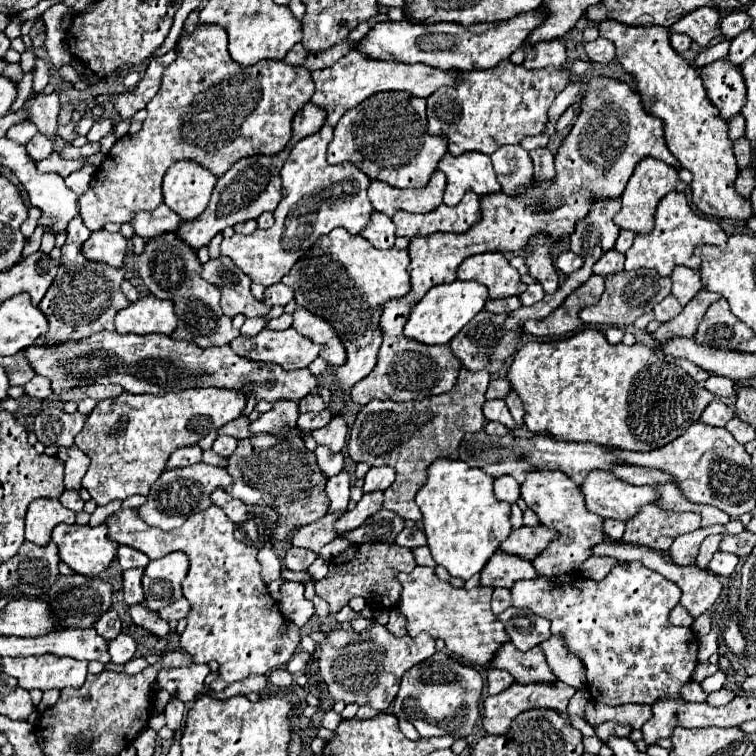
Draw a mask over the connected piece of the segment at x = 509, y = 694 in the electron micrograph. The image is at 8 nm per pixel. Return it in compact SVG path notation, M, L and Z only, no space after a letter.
M515 681L509 689L505 689L503 693L499 695L493 695L493 697L487 697L485 703L483 703L483 727L489 735L503 735L509 731L509 725L511 721L527 711L527 709L553 709L557 713L563 713L565 707L567 707L567 701L571 699L571 695L575 693L573 687L565 685L563 681L553 681L553 683L545 683L545 681L539 681L539 683L533 683L533 685L521 685L519 681Z

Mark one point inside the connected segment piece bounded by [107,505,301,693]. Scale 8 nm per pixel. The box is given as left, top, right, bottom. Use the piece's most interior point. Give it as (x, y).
(233, 620)

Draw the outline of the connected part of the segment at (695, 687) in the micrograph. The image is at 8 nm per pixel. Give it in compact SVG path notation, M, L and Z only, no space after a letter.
M689 681L683 689L681 689L685 701L693 701L693 703L703 703L707 699L707 693L701 689L701 685L697 681Z

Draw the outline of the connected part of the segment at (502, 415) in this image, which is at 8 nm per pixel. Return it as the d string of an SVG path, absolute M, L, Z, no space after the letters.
M489 399L489 401L485 401L485 405L483 405L483 415L485 415L489 421L497 421L497 423L507 425L509 429L515 429L515 427L517 427L517 425L513 423L513 417L509 415L509 409L507 409L507 405L505 405L503 399L497 399L497 401Z

